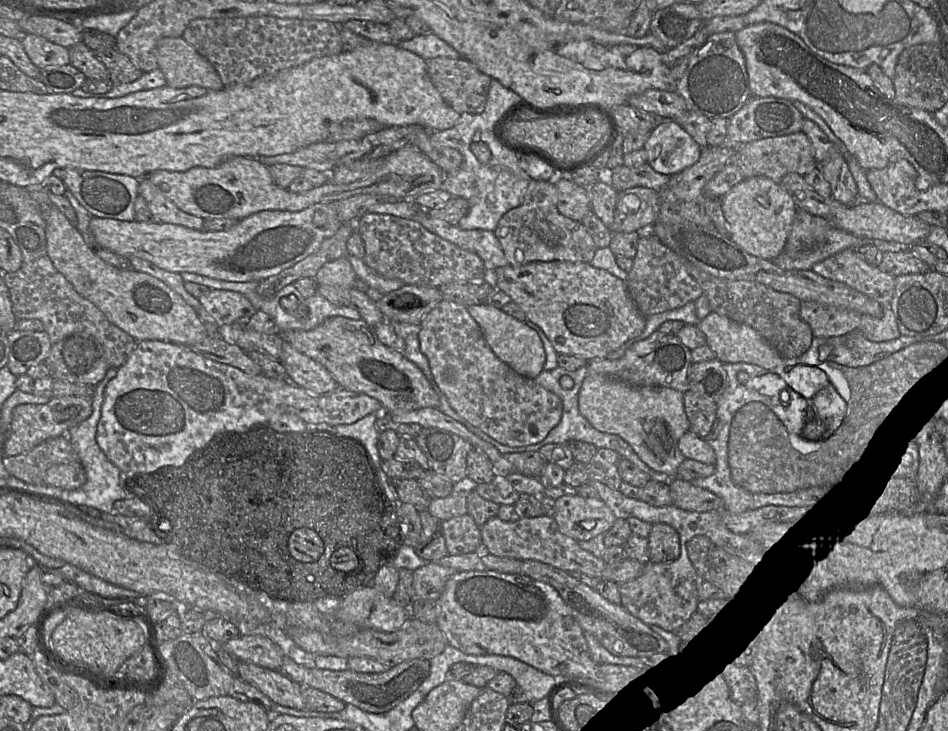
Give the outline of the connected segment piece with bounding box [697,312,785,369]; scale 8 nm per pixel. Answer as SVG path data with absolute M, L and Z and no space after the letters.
M711 312L707 317L700 320L697 327L706 336L707 345L715 353L716 359L722 363L748 363L764 369L773 369L785 359L755 329L716 312Z

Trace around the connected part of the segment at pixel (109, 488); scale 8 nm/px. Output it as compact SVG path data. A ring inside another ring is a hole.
M109 368L104 378L95 386L92 398L92 413L81 423L69 429L66 433L76 455L77 460L83 466L85 471L85 483L75 490L64 490L49 485L33 485L9 475L5 481L6 485L11 486L14 491L24 493L36 493L42 497L46 497L65 505L88 506L96 508L102 512L111 513L113 503L117 500L123 500L129 497L135 497L120 486L120 470L106 457L96 442L97 425L101 417L101 408L104 401L104 392L107 384L117 374L117 368Z

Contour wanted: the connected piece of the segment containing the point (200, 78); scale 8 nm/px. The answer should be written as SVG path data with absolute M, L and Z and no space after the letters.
M183 37L160 40L156 47L156 57L169 87L182 89L199 86L215 91L224 88L213 65Z

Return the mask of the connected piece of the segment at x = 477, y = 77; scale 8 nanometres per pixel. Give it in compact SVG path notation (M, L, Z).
M446 57L426 61L429 77L457 113L480 114L484 111L492 78L466 59Z

